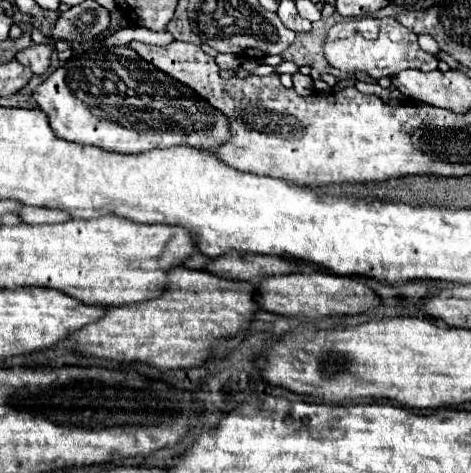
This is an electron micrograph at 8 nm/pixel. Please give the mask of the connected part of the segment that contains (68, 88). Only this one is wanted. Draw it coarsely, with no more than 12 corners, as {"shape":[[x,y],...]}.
{"shape":[[130,46],[76,54],[34,90],[60,138],[214,152],[220,110]]}

